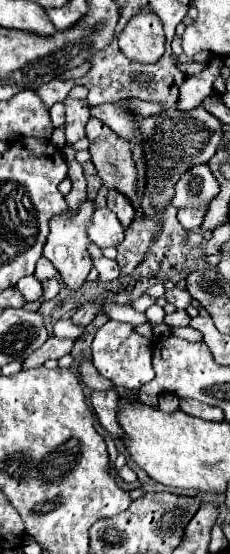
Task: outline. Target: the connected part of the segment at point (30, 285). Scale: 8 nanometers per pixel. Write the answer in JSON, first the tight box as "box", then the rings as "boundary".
{"box":[16,276,42,301],"boundary":[[[26,276],[21,278],[17,282],[16,287],[27,301],[36,301],[42,298],[42,284],[40,284],[40,282],[38,282],[34,276]]]}

